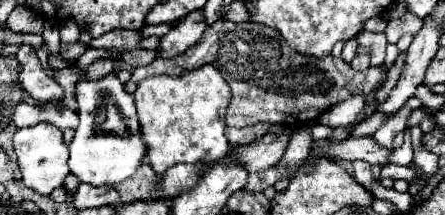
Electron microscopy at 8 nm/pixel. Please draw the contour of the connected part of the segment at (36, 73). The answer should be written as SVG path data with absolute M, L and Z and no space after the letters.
M23 45L17 51L17 61L21 65L21 77L17 81L23 85L23 89L33 99L39 99L39 101L47 101L53 97L63 99L63 89L45 73L45 69L41 67L33 47Z

